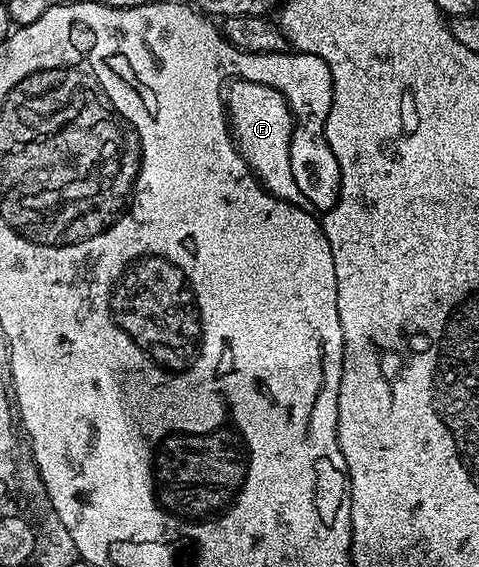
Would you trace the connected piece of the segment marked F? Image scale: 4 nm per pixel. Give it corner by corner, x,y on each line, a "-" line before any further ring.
231,82
225,88
224,102
234,143
263,189
277,199
283,199
297,207
306,207
304,194
300,193
299,186
292,177
289,141
292,139
294,119
284,96
274,95
274,91
266,91
266,87
254,87
254,83

